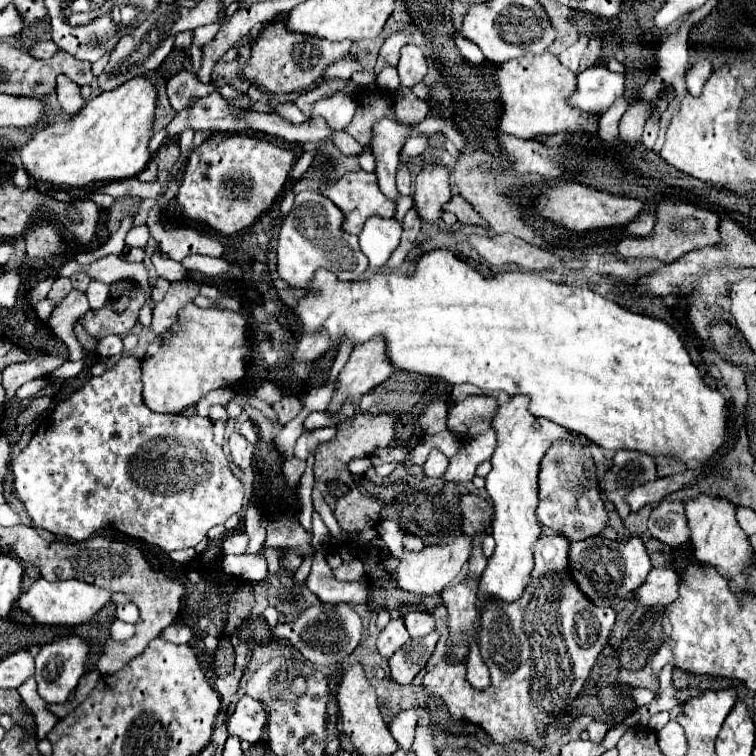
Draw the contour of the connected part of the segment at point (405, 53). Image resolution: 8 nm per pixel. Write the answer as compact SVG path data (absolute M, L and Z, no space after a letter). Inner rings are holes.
M404 45L400 49L400 61L398 61L398 75L400 83L406 87L414 87L420 83L426 75L426 59L424 53L418 47Z

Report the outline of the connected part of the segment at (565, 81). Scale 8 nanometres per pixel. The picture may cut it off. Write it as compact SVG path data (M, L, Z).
M544 51L540 55L524 53L518 59L500 63L494 71L494 85L498 87L498 99L502 103L498 129L506 135L532 139L536 135L550 135L560 131L584 135L596 133L598 129L598 123L592 121L594 117L590 113L580 113L578 109L570 109L570 105L564 103L568 93L572 93L576 87L576 75L568 71L552 51Z

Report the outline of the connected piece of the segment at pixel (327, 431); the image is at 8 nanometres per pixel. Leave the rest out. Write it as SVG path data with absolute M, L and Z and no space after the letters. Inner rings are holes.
M322 427L322 429L306 429L298 443L296 443L296 449L294 449L294 455L302 461L306 461L310 457L310 453L324 441L330 441L332 437L336 435L336 429L332 427Z

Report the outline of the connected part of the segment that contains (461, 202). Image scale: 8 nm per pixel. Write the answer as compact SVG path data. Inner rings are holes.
M454 195L446 205L444 205L444 211L452 211L460 223L466 223L466 225L482 225L482 227L488 227L484 223L484 219L474 211L474 207L462 197L462 195Z

